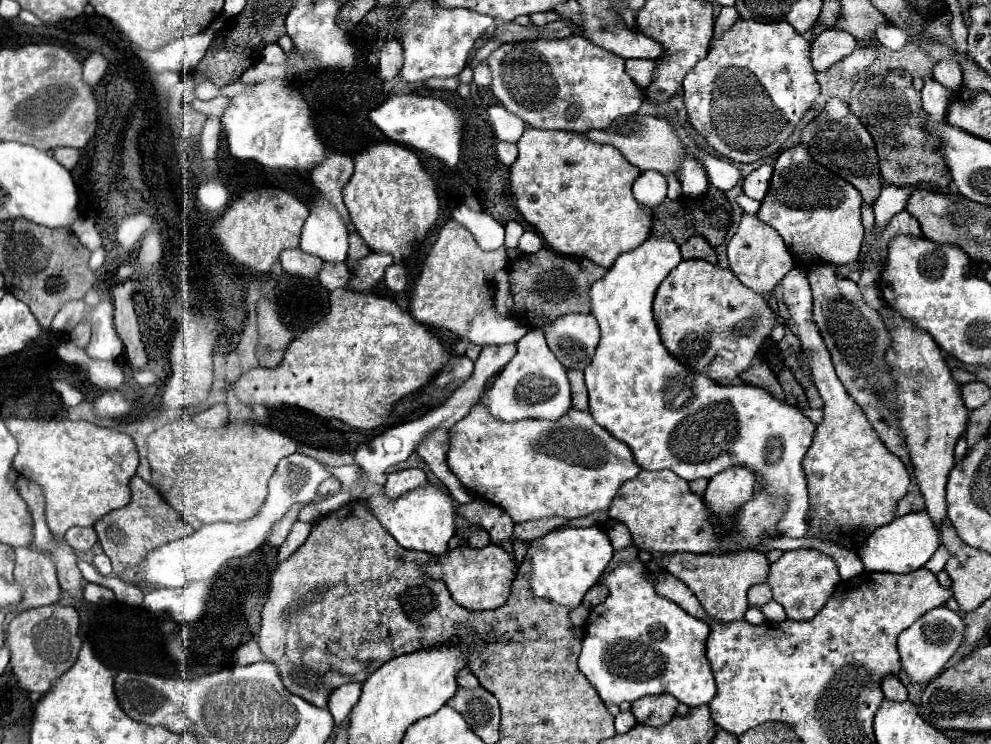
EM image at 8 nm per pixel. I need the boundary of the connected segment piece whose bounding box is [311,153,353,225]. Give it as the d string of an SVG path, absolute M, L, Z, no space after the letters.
M329 153L325 157L325 163L317 165L311 171L311 183L325 193L325 197L333 203L333 207L341 213L341 217L345 219L347 225L351 225L347 209L343 205L343 197L341 197L341 189L343 185L349 181L349 177L353 175L353 159L347 155L339 155L339 153Z

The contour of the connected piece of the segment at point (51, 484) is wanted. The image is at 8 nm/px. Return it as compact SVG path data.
M7 417L5 425L19 441L13 469L35 481L45 497L45 521L55 537L63 537L69 527L91 527L101 515L129 503L129 479L135 475L139 457L129 435L117 433L89 421Z

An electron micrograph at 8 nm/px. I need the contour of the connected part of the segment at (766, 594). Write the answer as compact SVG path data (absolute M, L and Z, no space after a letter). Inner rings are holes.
M767 583L753 585L753 587L749 589L747 597L749 597L749 603L751 603L751 605L759 607L759 605L763 605L763 603L767 603L767 601L771 599L771 587L769 587Z

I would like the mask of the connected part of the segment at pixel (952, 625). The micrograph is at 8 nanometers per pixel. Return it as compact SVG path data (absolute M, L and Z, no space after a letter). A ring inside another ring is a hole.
M937 607L929 613L925 613L911 627L907 627L897 639L901 671L905 671L907 677L915 683L927 683L927 681L935 679L937 673L945 669L947 661L959 649L959 645L963 641L963 631L965 631L965 621L947 607Z

